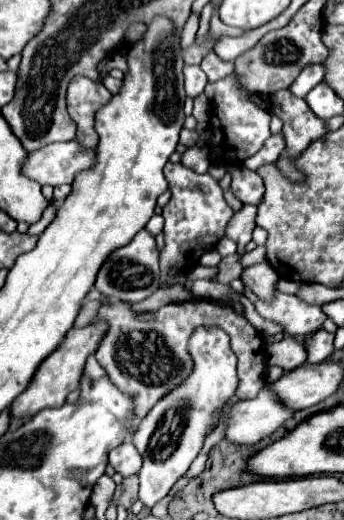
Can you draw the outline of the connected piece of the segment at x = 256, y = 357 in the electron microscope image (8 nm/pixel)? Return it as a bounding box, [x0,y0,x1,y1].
[96,299,264,417]

